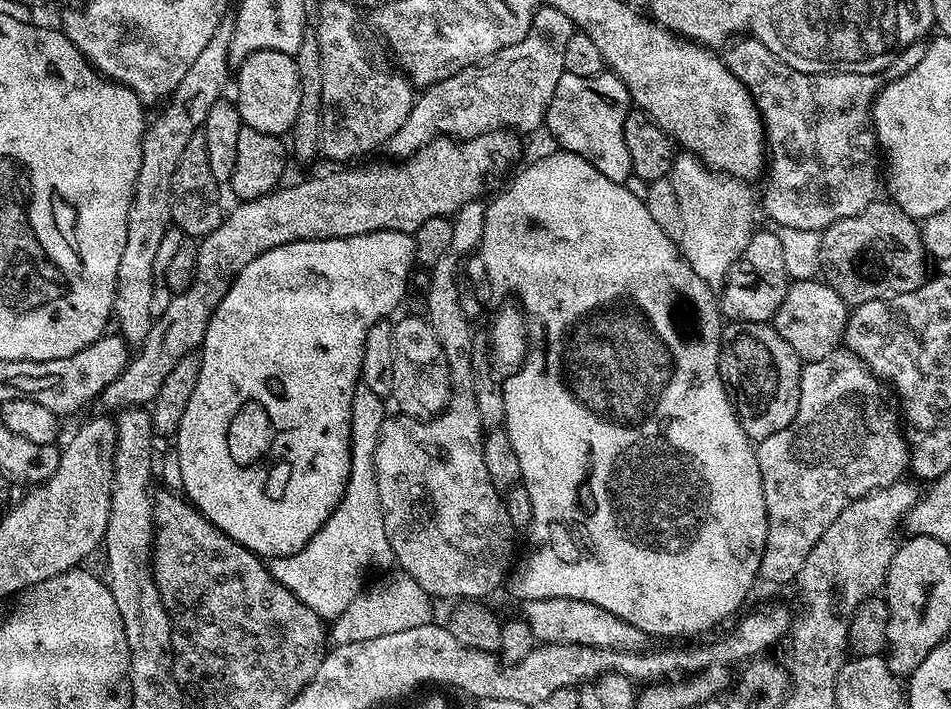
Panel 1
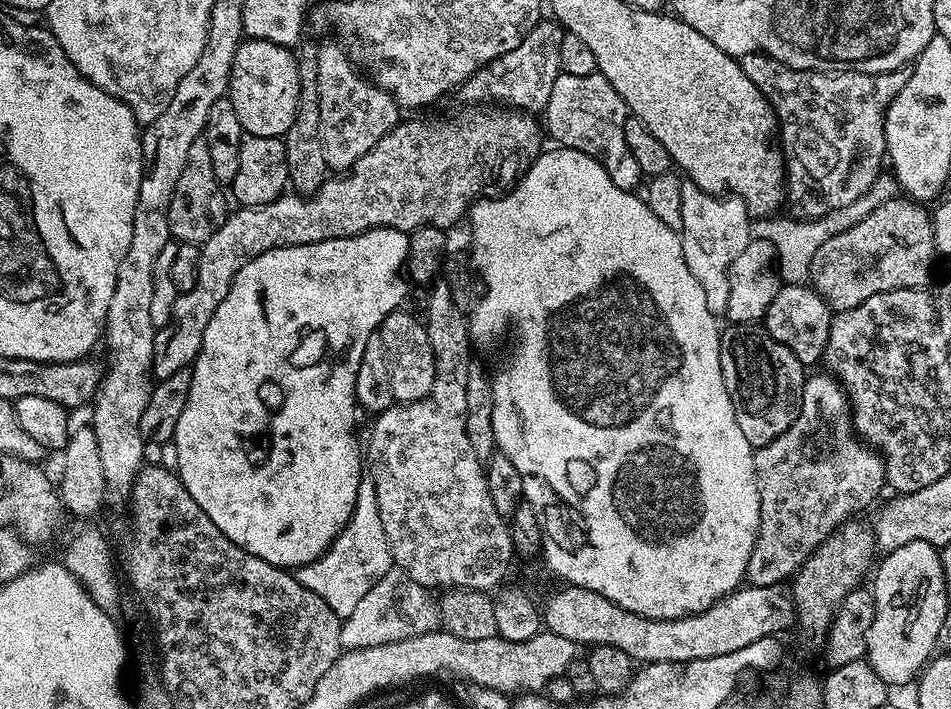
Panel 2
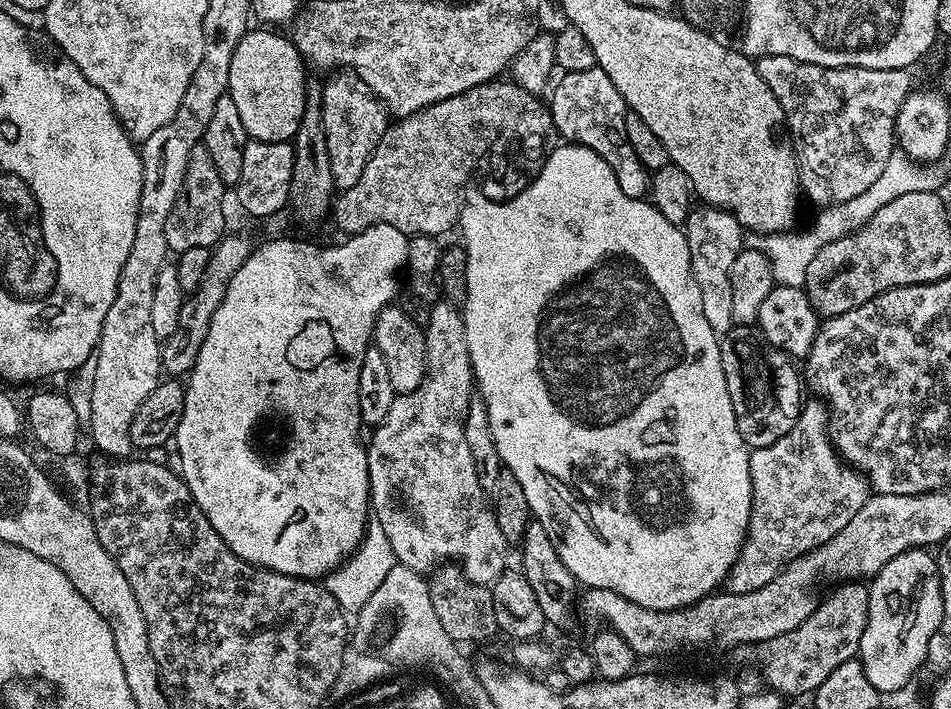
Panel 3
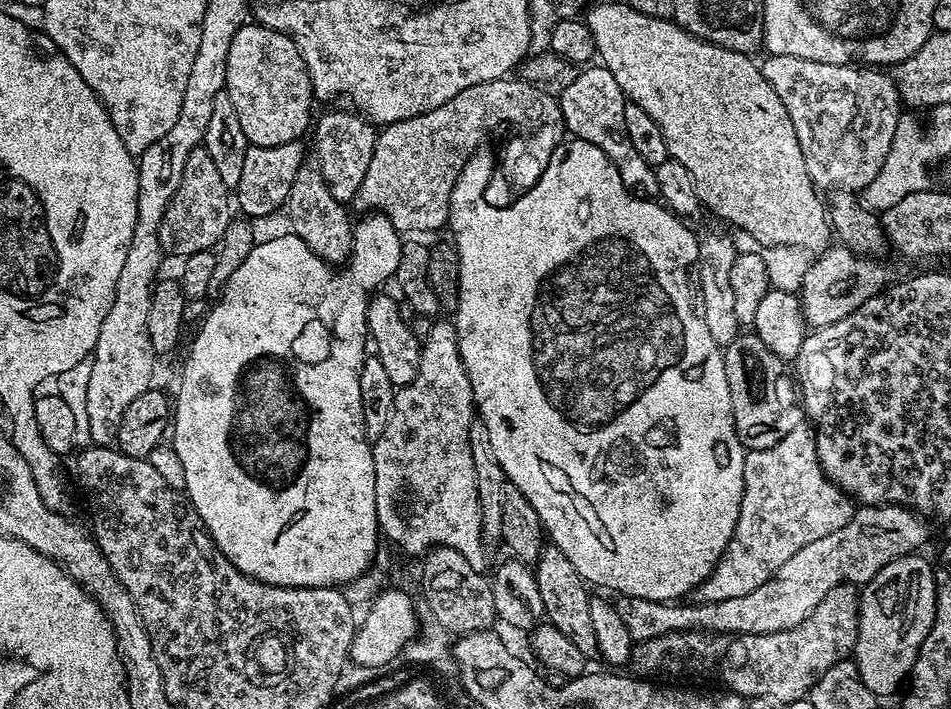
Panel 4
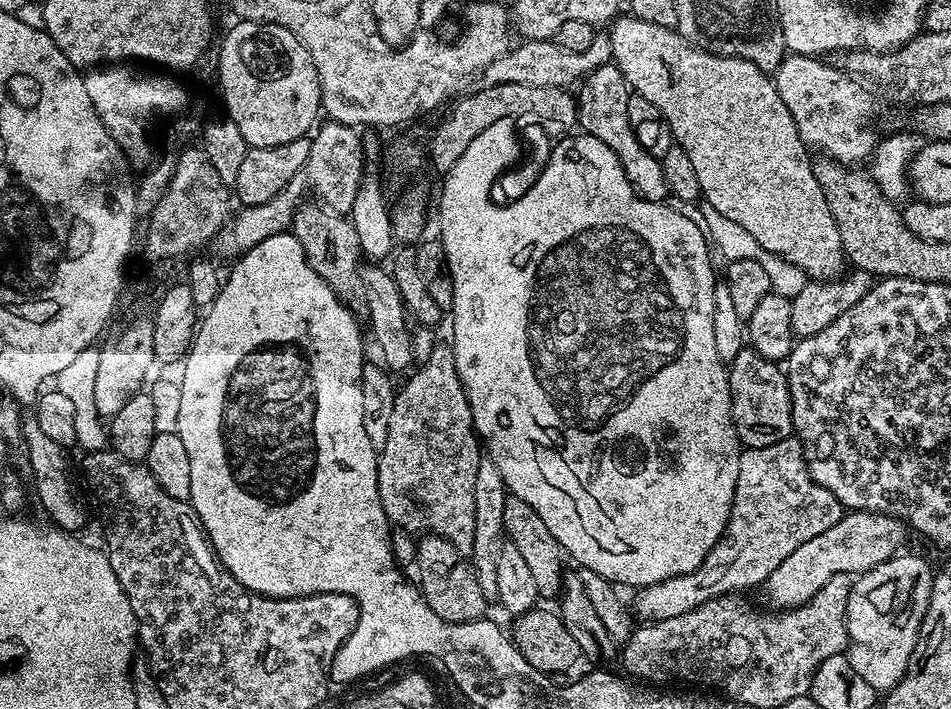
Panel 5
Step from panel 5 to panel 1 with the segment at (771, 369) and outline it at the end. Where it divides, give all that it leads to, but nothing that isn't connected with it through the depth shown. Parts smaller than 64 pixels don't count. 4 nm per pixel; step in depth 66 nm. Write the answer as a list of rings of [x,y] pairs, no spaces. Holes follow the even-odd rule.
[[[738,320],[723,325],[720,334],[720,376],[730,393],[736,416],[749,440],[765,440],[770,438],[770,434],[778,434],[778,430],[786,430],[786,426],[794,422],[798,414],[801,367],[800,357],[794,354],[794,350],[790,350],[790,346],[777,334],[771,323],[755,324]]]

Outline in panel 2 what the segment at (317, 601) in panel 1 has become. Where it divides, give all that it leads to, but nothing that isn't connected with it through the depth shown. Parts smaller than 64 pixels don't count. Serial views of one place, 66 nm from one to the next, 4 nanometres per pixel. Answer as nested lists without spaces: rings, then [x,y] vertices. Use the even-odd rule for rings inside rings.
[[[370,478],[361,479],[358,498],[347,525],[336,536],[335,542],[313,563],[297,569],[297,580],[320,598],[341,620],[354,612],[359,602],[386,576],[395,564],[389,539],[378,511],[377,491]]]

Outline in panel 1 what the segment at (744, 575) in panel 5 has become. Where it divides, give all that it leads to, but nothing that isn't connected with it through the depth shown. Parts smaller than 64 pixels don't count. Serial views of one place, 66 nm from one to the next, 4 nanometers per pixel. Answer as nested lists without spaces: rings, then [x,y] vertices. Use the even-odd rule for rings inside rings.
[[[837,350],[831,352],[826,358],[821,360],[810,360],[807,361],[800,369],[800,397],[798,398],[798,414],[794,418],[794,422],[790,422],[790,426],[786,426],[786,430],[778,430],[778,434],[770,434],[770,438],[759,441],[755,445],[756,449],[756,461],[760,467],[760,477],[762,478],[762,486],[764,487],[764,497],[766,498],[766,514],[768,515],[768,529],[766,530],[766,550],[764,551],[764,557],[762,558],[762,566],[760,567],[759,579],[764,580],[768,584],[788,584],[791,585],[795,581],[796,576],[802,570],[802,565],[806,562],[806,557],[810,554],[810,550],[814,550],[814,545],[818,543],[818,538],[822,538],[822,534],[826,534],[826,530],[830,530],[830,522],[834,522],[834,518],[838,518],[838,514],[842,514],[842,510],[846,510],[846,506],[850,506],[858,498],[862,498],[866,494],[871,492],[877,492],[879,488],[885,488],[890,486],[894,481],[901,479],[909,471],[910,468],[910,445],[906,439],[905,433],[902,431],[901,425],[898,423],[896,425],[896,420],[892,417],[892,412],[890,409],[884,405],[884,391],[886,391],[885,385],[881,381],[877,380],[873,376],[871,370],[864,365],[859,358],[855,356],[852,352],[847,350]]]

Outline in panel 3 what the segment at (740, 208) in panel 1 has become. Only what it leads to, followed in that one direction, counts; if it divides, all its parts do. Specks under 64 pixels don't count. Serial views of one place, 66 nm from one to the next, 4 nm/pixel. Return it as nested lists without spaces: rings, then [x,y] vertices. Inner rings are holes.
[[[700,206],[686,221],[686,235],[690,246],[692,276],[698,282],[702,294],[702,314],[706,314],[706,322],[710,322],[716,333],[729,332],[734,327],[730,274],[734,266],[734,258],[738,258],[740,249],[745,247],[745,229],[735,215],[725,208]]]

